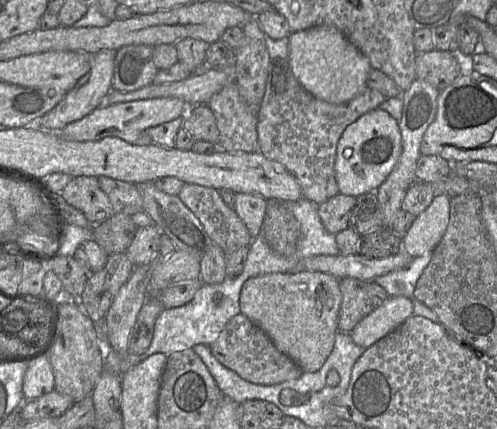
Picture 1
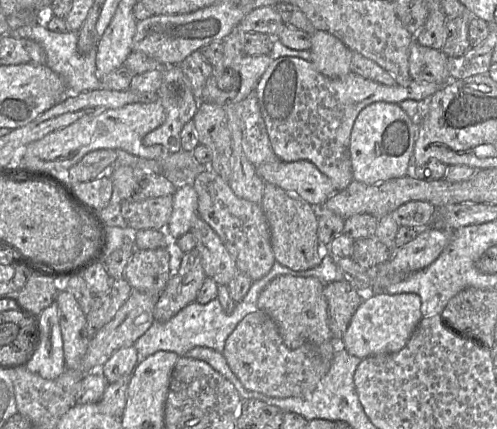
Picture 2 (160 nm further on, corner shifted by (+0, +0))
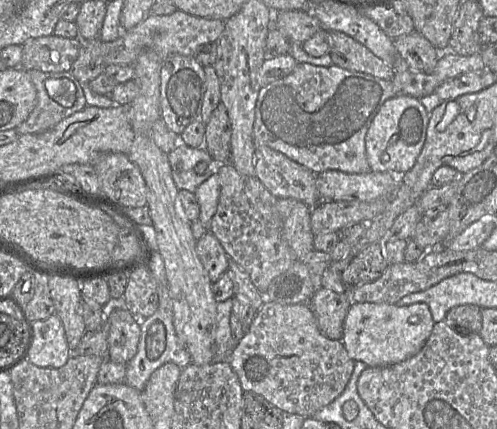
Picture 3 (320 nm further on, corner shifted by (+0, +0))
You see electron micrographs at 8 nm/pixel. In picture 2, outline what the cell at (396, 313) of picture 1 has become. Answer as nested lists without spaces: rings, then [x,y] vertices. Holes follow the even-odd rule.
[[[385,291],[369,293],[364,295],[353,314],[340,346],[360,359],[398,352],[407,344],[421,319],[421,298],[417,294],[388,294]]]

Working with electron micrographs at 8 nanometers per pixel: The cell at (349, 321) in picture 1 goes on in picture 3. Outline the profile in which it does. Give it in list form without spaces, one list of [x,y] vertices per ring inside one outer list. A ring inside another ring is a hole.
[[[320,287],[308,300],[320,332],[331,340],[342,340],[344,320],[352,304],[349,295]]]

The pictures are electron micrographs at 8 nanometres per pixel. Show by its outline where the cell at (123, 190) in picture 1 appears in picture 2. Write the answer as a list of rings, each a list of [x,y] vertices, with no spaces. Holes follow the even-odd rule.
[[[172,196],[121,202],[121,215],[126,221],[126,226],[135,230],[165,230],[171,217],[172,209]]]

